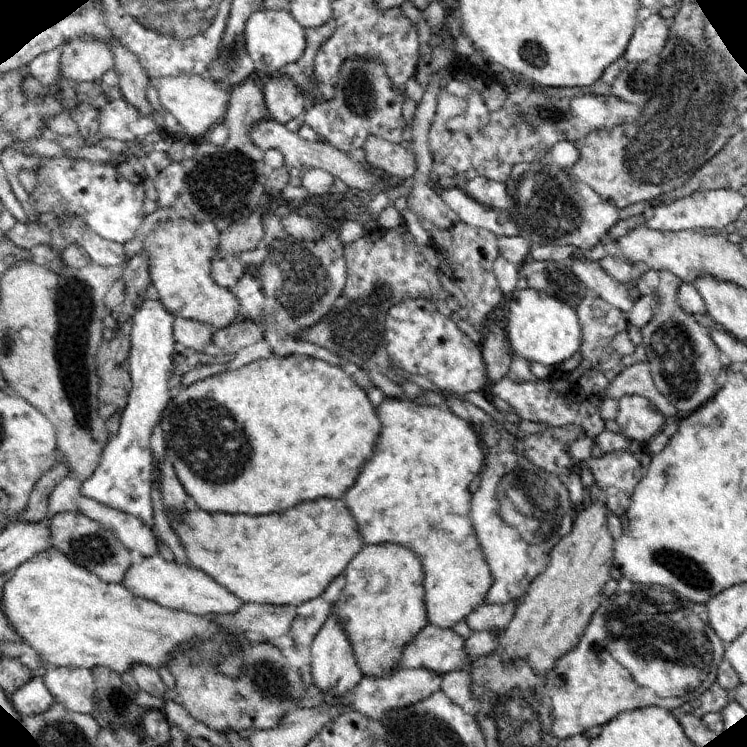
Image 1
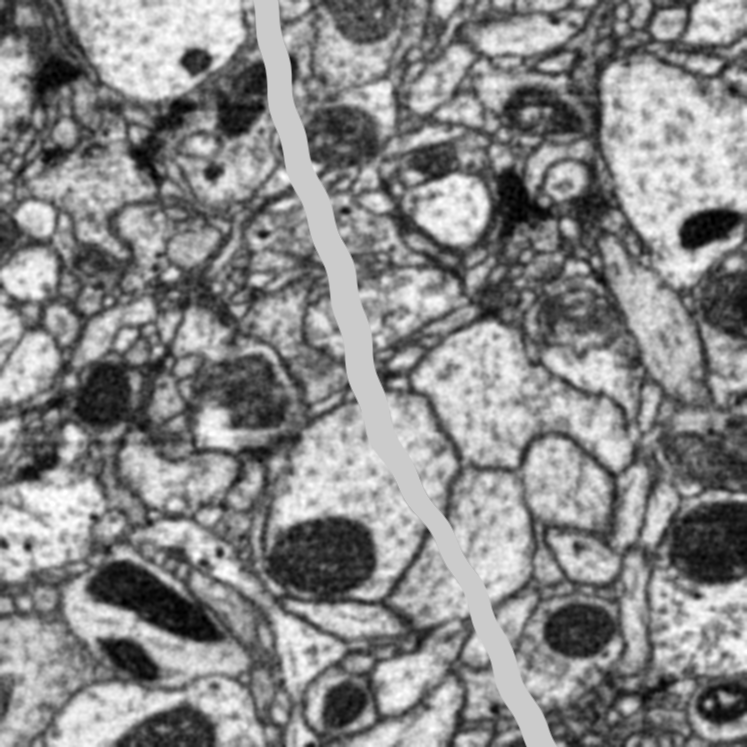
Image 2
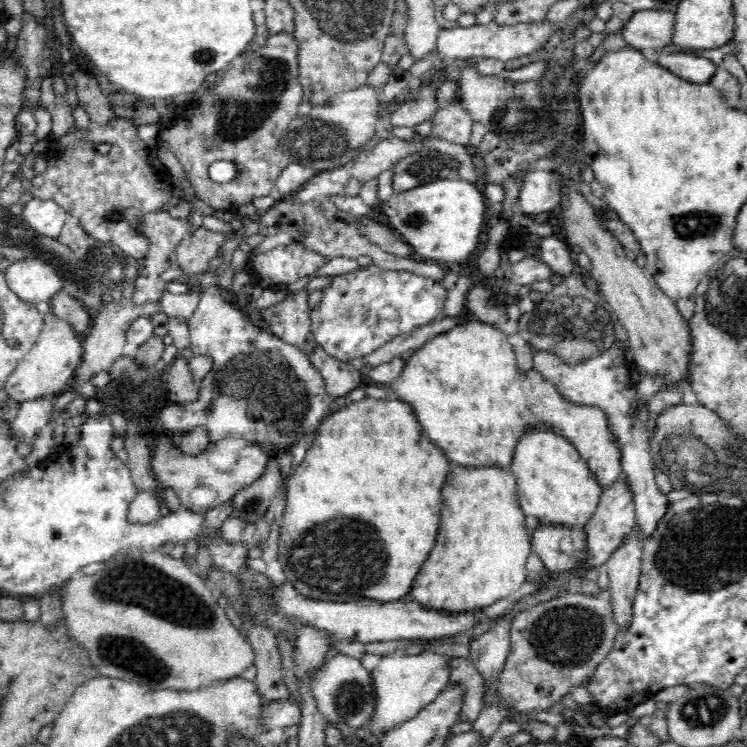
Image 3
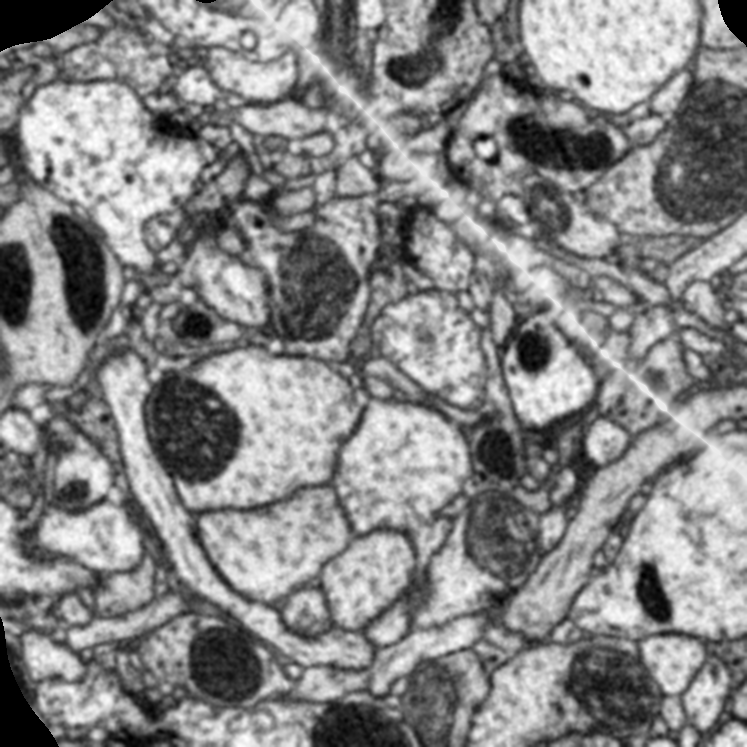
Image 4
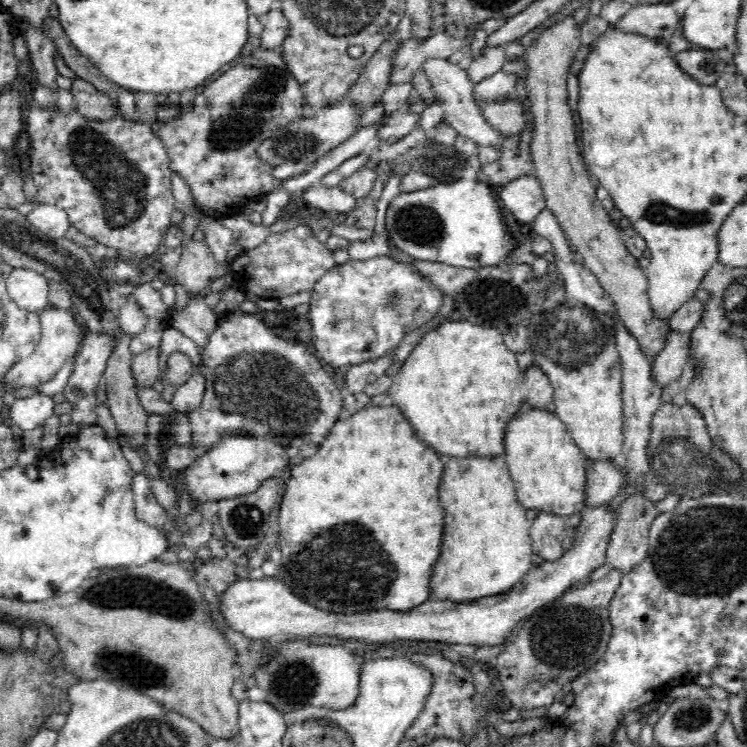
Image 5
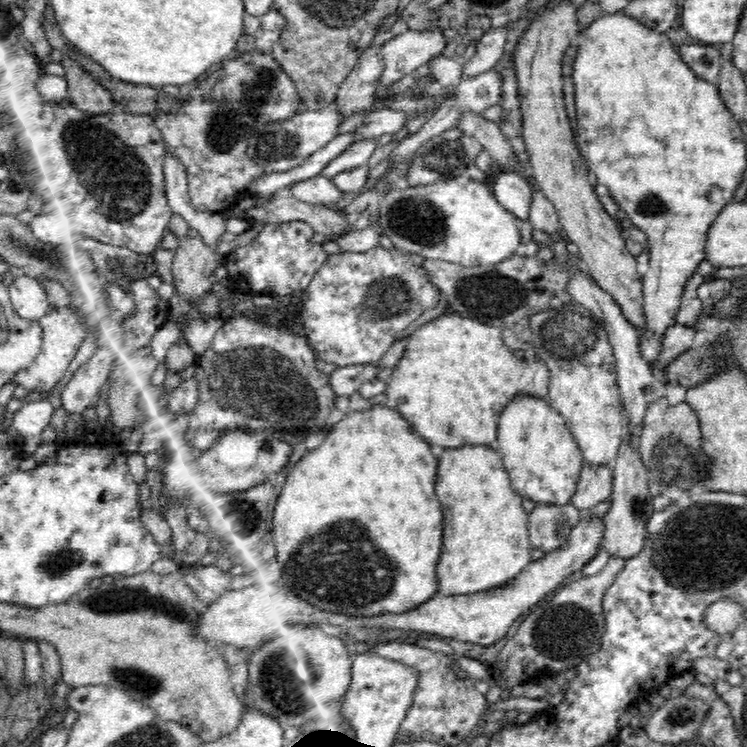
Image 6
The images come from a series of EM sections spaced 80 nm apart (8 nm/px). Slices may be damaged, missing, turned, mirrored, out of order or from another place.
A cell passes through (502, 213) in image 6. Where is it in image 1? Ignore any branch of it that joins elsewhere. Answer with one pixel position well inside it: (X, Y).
(541, 329)

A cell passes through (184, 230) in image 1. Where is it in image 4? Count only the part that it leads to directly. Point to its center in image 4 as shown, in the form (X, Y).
(236, 292)

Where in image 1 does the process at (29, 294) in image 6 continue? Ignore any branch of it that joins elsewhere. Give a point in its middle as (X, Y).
(274, 40)

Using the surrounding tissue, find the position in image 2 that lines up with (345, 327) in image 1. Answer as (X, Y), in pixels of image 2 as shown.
(306, 375)

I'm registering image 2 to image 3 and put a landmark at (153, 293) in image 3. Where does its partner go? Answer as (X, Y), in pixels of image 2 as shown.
(143, 297)

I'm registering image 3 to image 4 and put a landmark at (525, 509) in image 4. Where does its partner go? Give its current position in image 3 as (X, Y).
(556, 297)

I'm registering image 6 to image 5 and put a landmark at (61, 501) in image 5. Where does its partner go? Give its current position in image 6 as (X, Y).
(64, 506)

